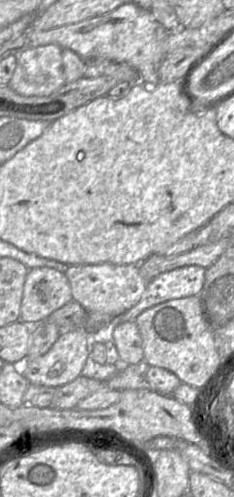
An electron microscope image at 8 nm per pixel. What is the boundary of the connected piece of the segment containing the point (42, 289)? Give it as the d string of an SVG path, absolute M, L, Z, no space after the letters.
M50 267L29 269L20 321L25 324L41 322L72 300L71 286L65 273Z

